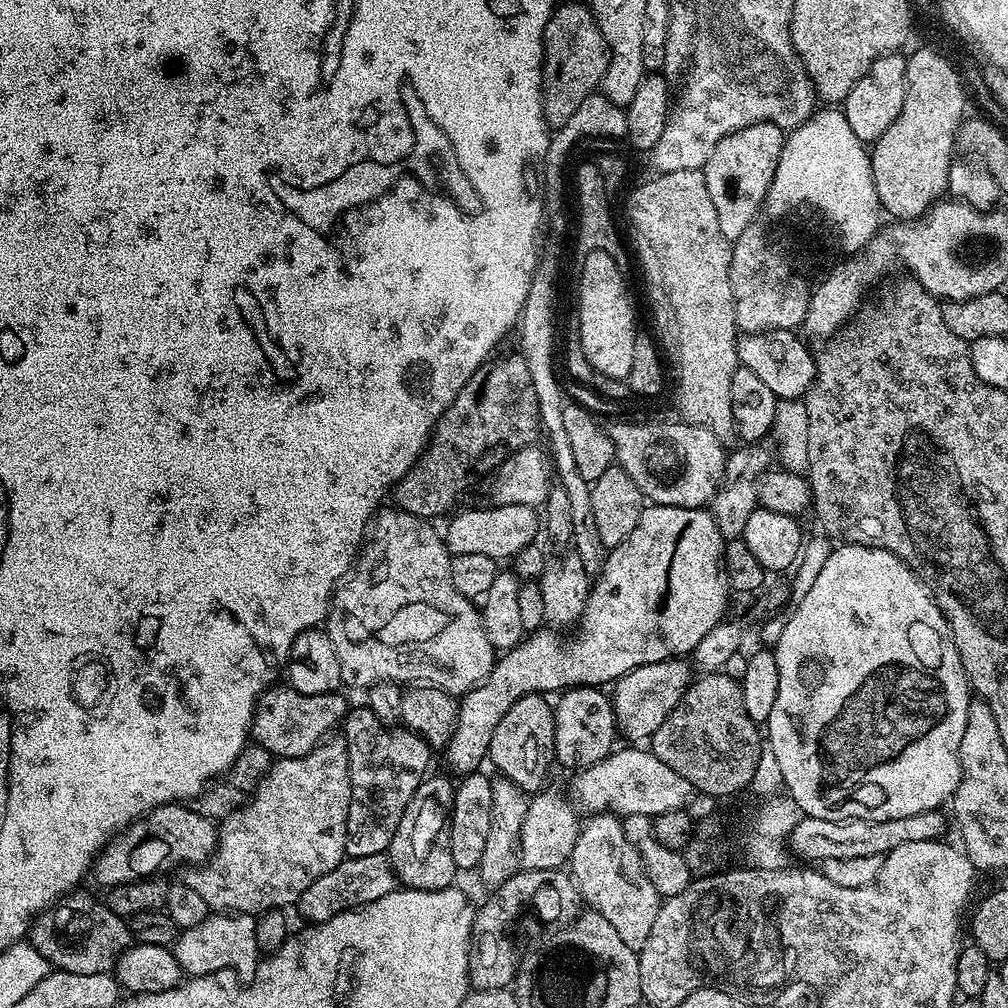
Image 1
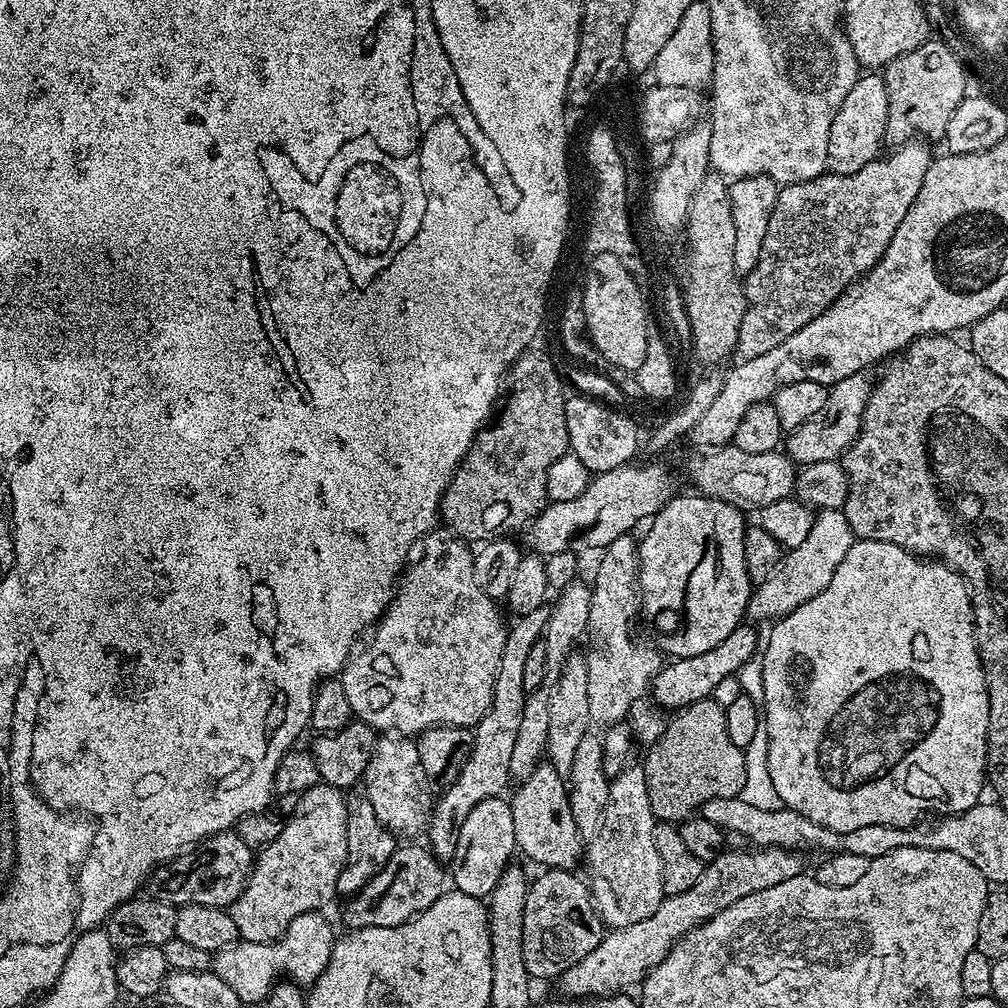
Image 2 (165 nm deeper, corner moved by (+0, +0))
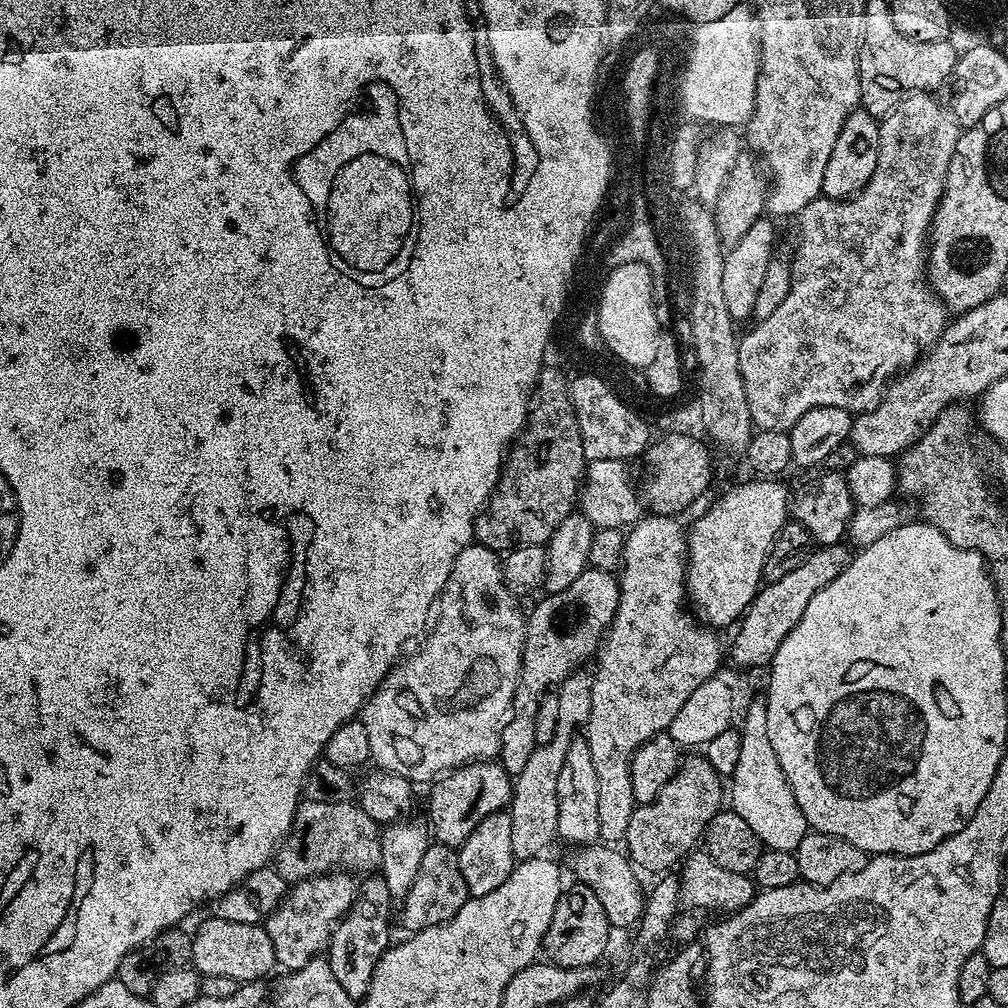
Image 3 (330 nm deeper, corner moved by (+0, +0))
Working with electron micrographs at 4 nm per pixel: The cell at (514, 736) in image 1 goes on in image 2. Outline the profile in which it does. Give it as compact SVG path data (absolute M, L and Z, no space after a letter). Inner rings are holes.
M541 762L535 770L515 785L516 793L510 796L514 814L514 838L517 849L525 852L541 869L575 869L586 851L585 841L574 822L572 801L565 777L554 770L550 762Z

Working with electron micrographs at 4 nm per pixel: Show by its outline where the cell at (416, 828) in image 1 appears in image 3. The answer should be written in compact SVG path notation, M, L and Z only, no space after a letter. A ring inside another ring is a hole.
M589 566L566 586L566 590L543 598L545 600L538 601L526 616L520 681L514 694L512 717L506 722L506 730L502 730L498 760L513 778L522 774L530 754L538 747L534 738L534 718L538 718L540 699L551 689L548 688L551 684L559 686L569 672L583 665L580 664L583 660L591 661L600 651L600 641L618 610L620 585L613 573Z

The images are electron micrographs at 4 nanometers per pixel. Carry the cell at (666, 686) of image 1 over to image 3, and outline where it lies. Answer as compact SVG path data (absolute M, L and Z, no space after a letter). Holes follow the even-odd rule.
M847 543L826 544L817 547L808 560L798 566L798 570L790 570L790 574L765 583L735 629L736 637L732 640L733 662L740 668L763 669L771 665L772 655L776 653L778 646L782 646L786 634L790 634L790 630L794 630L794 626L802 622L802 614L810 603L810 598L814 598L814 594L818 594L822 586L830 586L830 582L834 582L834 578L842 574L853 555L853 549Z

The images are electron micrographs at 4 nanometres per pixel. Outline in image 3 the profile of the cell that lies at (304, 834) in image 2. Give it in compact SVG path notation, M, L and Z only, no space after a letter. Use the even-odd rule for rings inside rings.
M348 874L312 876L289 887L280 907L274 909L262 924L274 944L276 962L281 969L306 966L306 962L317 959L327 949L336 921L350 910L357 887L357 881Z

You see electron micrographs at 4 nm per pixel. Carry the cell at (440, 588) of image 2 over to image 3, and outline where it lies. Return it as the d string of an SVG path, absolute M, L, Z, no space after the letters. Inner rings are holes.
M470 543L460 551L458 558L454 558L454 566L450 570L450 578L446 578L446 586L440 592L438 612L440 621L431 625L430 631L423 637L424 648L420 648L412 657L401 659L384 677L384 681L376 687L371 698L364 702L362 719L366 726L366 738L370 738L370 757L376 760L375 767L393 777L401 776L411 780L413 785L427 785L437 778L449 773L454 768L461 768L463 764L473 762L488 762L499 757L502 730L506 730L506 722L512 717L512 703L516 687L520 681L520 667L522 666L522 650L524 649L524 626L526 623L525 609L520 609L521 601L513 596L512 591L504 584L504 569L502 560L495 552L478 543Z

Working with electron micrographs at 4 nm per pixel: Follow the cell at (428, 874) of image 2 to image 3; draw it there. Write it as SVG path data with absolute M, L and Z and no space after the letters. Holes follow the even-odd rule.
M429 843L426 854L422 858L422 866L418 870L418 878L414 878L414 886L402 898L404 904L398 908L400 924L405 933L421 932L423 928L438 926L462 910L464 903L470 899L468 887L462 878L462 870L458 866L459 851L447 848L444 844Z

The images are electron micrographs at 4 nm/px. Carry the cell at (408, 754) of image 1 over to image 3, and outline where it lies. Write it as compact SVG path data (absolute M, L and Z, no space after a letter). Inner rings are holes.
M365 875L359 881L350 910L336 921L332 936L328 939L326 959L330 970L334 970L334 978L338 978L342 990L346 990L346 994L350 994L350 998L357 1002L363 1001L364 995L370 990L374 970L382 954L390 947L388 918L394 914L391 904L394 904L394 897L390 894L390 886L386 886L383 875Z

